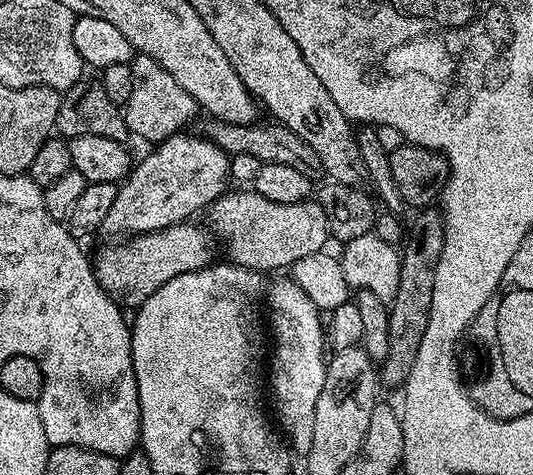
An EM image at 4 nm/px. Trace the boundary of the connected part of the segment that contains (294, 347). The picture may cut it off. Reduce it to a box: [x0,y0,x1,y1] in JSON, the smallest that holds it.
[265,277,328,457]

